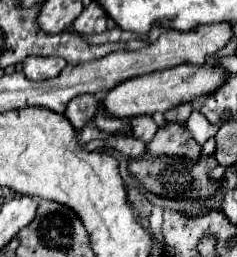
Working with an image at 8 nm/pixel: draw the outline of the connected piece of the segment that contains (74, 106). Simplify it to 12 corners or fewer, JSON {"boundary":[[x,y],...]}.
{"boundary":[[78,95],[64,115],[76,129],[94,117],[96,95]]}

